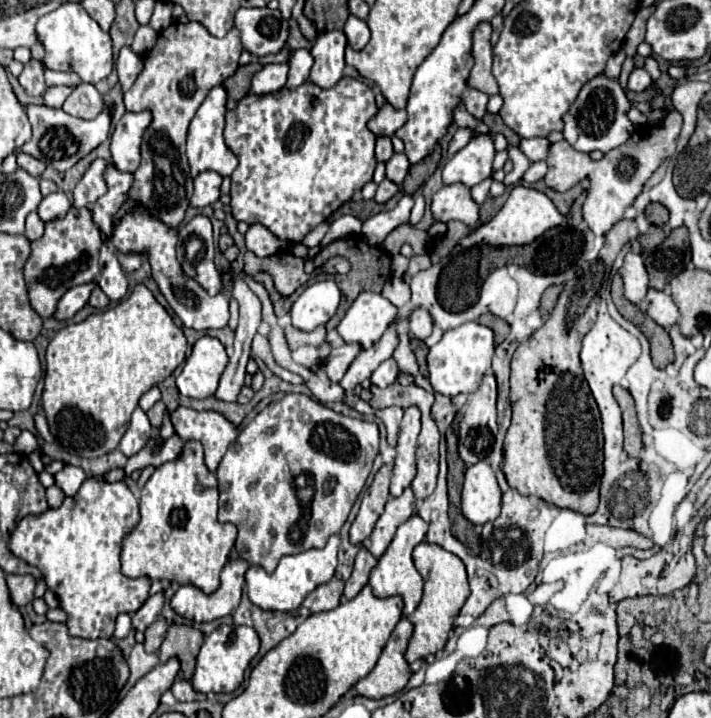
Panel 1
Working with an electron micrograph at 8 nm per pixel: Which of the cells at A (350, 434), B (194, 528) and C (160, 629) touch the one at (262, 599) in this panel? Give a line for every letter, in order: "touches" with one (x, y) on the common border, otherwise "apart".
A: touches (293, 554)
B: apart
C: apart

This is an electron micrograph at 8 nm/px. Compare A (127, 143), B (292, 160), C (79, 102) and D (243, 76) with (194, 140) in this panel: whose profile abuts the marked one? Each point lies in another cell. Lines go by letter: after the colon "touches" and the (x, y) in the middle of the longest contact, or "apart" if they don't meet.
A: apart
B: touches (228, 146)
C: apart
D: touches (226, 97)

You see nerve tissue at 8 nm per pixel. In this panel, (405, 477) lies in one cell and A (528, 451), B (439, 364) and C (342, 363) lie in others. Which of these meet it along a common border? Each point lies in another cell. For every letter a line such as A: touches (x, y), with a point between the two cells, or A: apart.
A: apart
B: apart
C: apart

